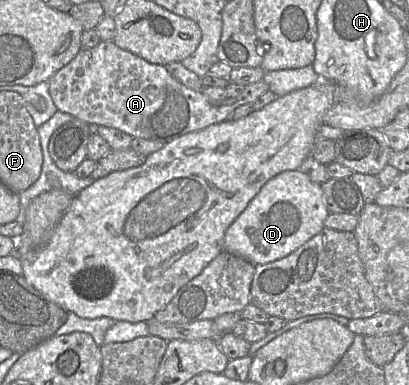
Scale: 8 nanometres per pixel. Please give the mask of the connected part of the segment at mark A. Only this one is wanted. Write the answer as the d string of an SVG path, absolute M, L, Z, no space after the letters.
M102 41L92 48L81 48L76 57L49 79L49 93L57 107L88 124L121 130L133 138L163 143L199 131L230 118L238 107L253 103L269 90L260 80L245 86L236 97L222 101L207 98L178 81L164 65L150 63L118 47L113 41Z

